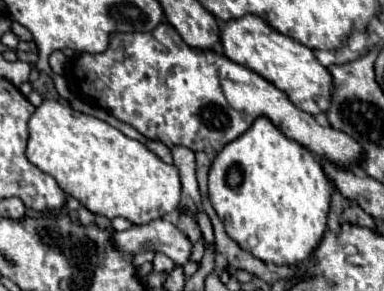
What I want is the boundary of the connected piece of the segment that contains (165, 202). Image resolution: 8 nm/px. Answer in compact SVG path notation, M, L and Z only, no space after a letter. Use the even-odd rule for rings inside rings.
M45 99L41 107L35 109L29 121L29 143L25 155L35 167L51 175L67 195L75 197L91 213L105 215L107 219L123 217L135 225L145 225L157 217L165 217L177 211L181 203L181 183L175 165L165 163L147 145L125 137L119 129L111 127L109 123L93 115L85 115L81 111L65 107L53 99Z

